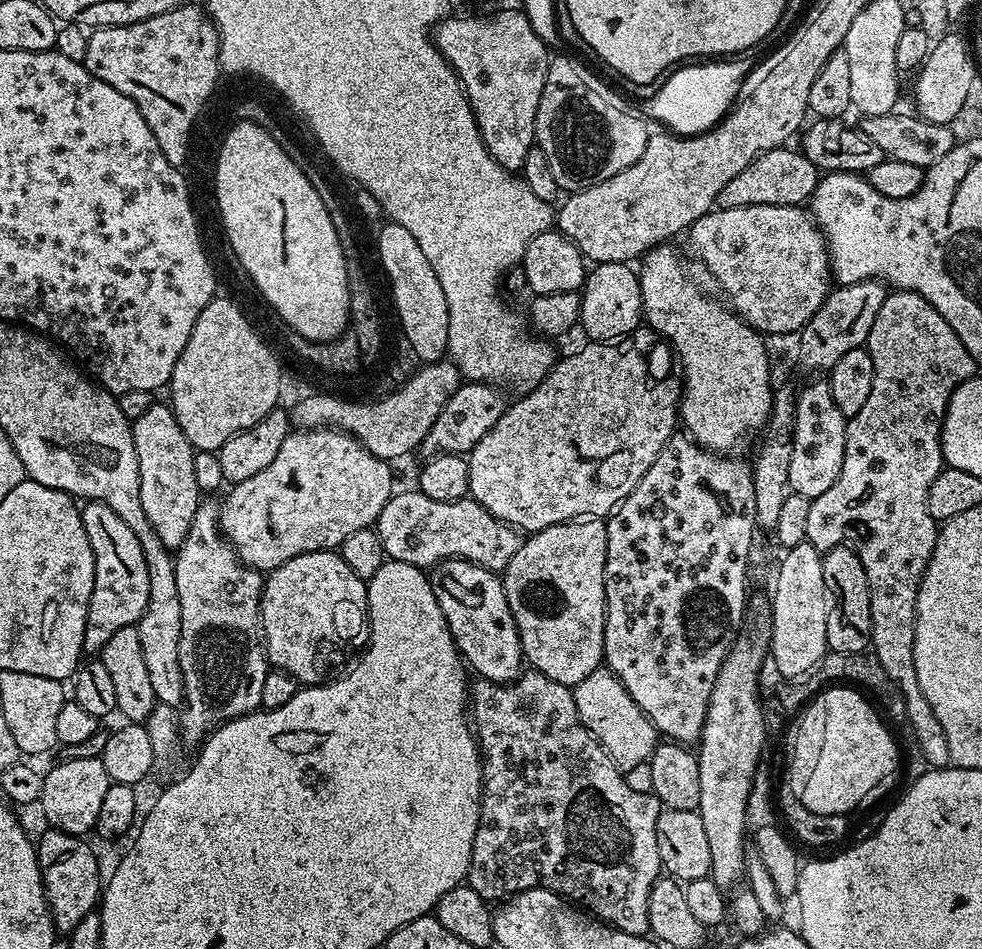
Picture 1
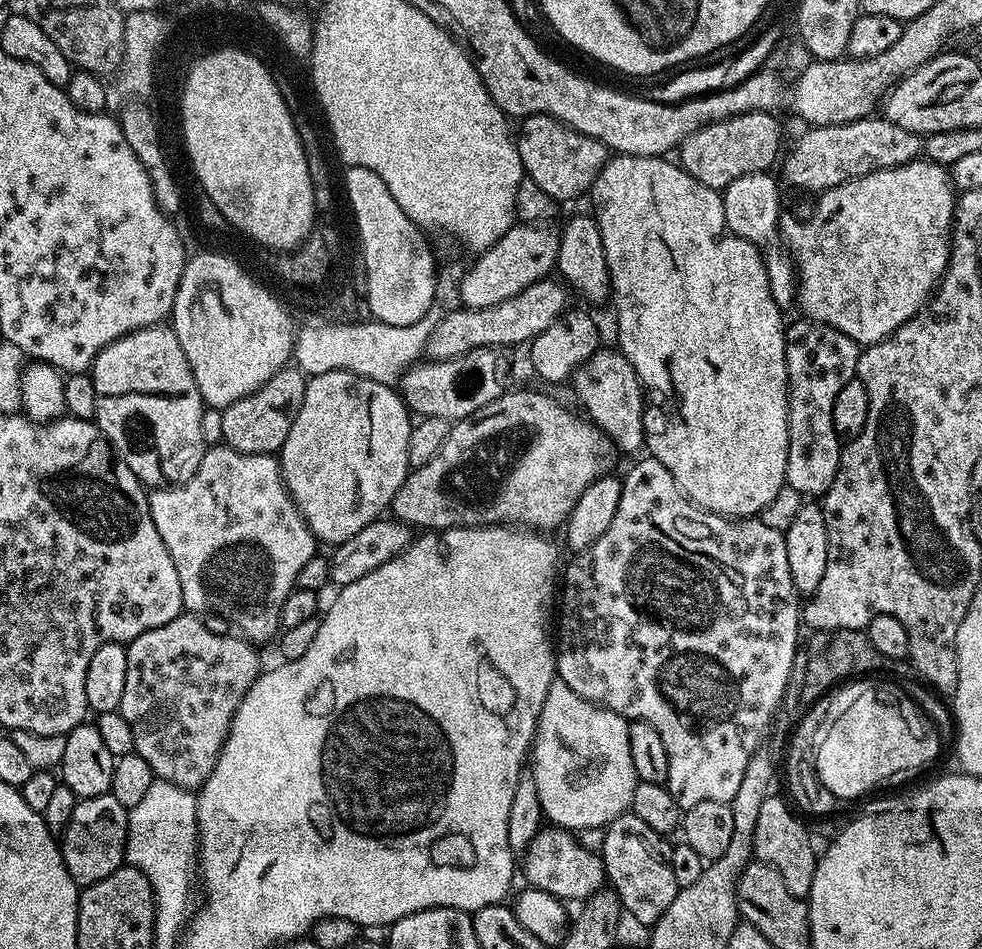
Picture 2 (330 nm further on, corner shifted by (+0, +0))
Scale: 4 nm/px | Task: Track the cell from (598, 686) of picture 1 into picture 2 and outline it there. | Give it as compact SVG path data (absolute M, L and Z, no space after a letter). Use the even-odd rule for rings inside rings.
M558 678L546 690L546 702L542 702L540 717L536 720L536 739L532 742L530 771L534 786L538 786L538 802L542 802L544 819L549 825L567 828L579 834L588 828L607 828L614 818L624 815L632 807L634 790L638 783L634 770L634 758L630 758L629 721L604 708L601 704L574 694L566 682Z

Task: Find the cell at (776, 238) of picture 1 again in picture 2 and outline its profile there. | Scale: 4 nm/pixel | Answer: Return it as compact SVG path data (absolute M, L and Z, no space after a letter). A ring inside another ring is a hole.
M917 158L897 168L871 172L826 189L817 199L820 201L816 204L816 213L809 220L791 220L788 214L781 215L780 234L795 265L798 281L795 303L800 304L801 310L804 311L801 313L807 319L817 320L826 326L834 326L834 330L842 330L842 334L846 334L855 344L861 346L877 344L890 334L894 334L898 330L898 326L902 326L910 318L914 318L914 314L928 303L930 297L935 293L936 285L944 277L944 271L948 269L948 259L952 249L952 219L957 195L956 189L952 187L949 169L945 165L935 164L934 161L925 158Z

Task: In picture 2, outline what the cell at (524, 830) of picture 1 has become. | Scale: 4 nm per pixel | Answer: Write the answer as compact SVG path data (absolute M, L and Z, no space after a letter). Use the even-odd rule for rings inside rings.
M541 827L540 833L522 853L522 876L531 887L549 892L561 902L583 902L605 883L603 859L595 851L584 848L567 828Z

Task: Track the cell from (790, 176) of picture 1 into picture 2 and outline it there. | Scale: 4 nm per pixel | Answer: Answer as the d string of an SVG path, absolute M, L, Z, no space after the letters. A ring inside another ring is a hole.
M865 118L821 128L812 126L804 131L808 132L801 134L792 153L783 157L782 180L792 188L805 188L815 194L871 172L908 164L922 152L922 140L917 133L902 130L902 126L894 126L894 122L883 118Z

